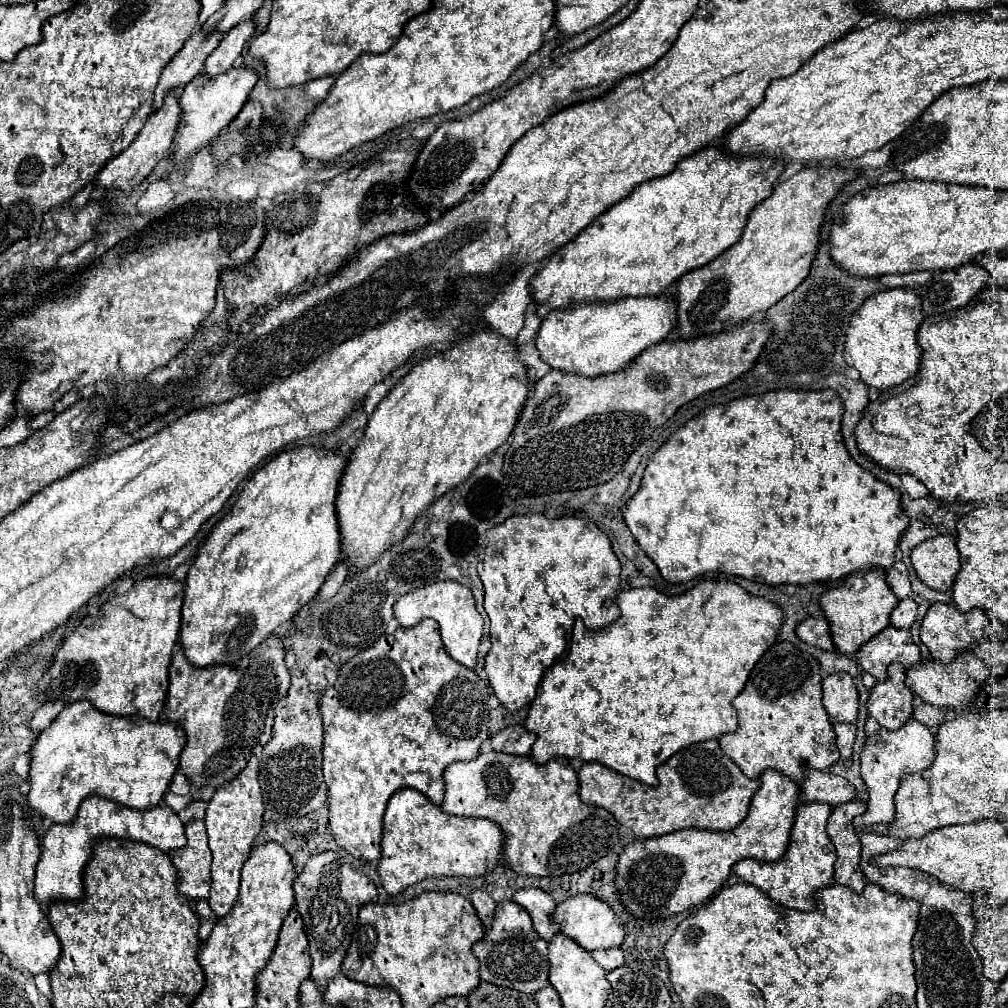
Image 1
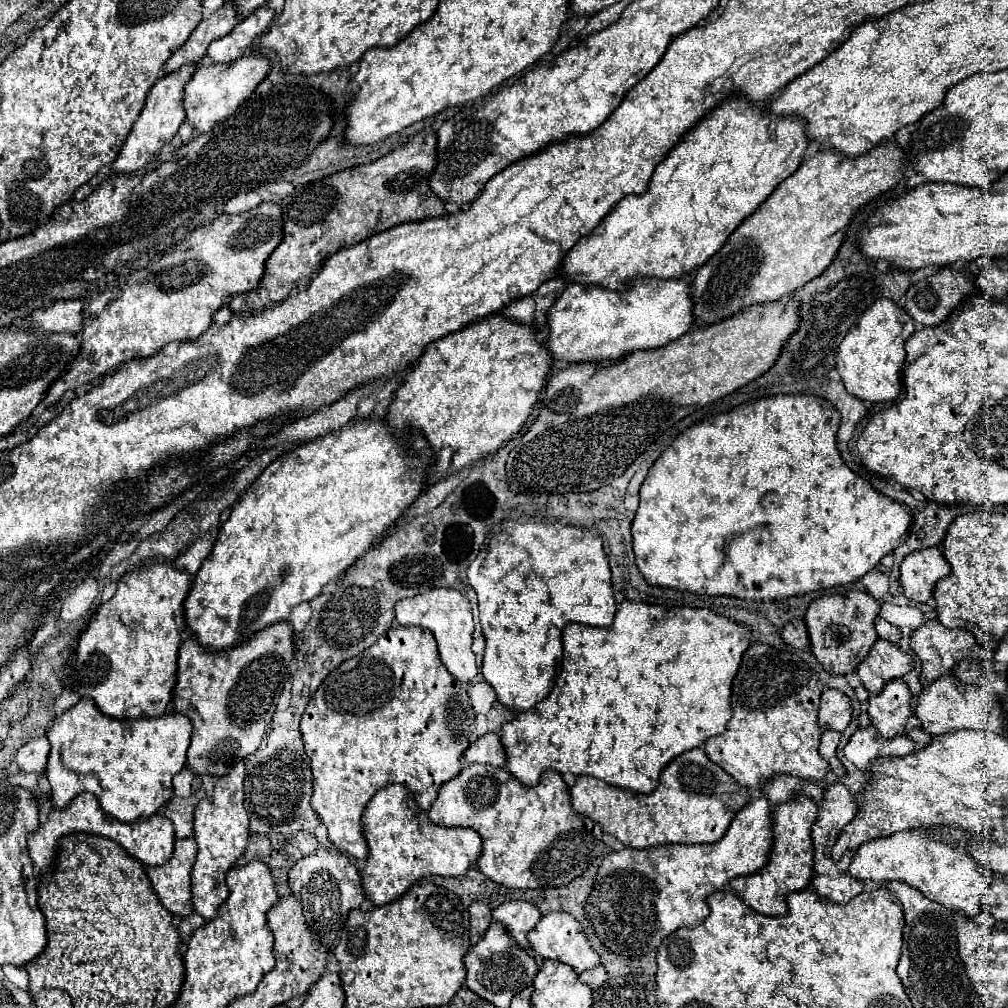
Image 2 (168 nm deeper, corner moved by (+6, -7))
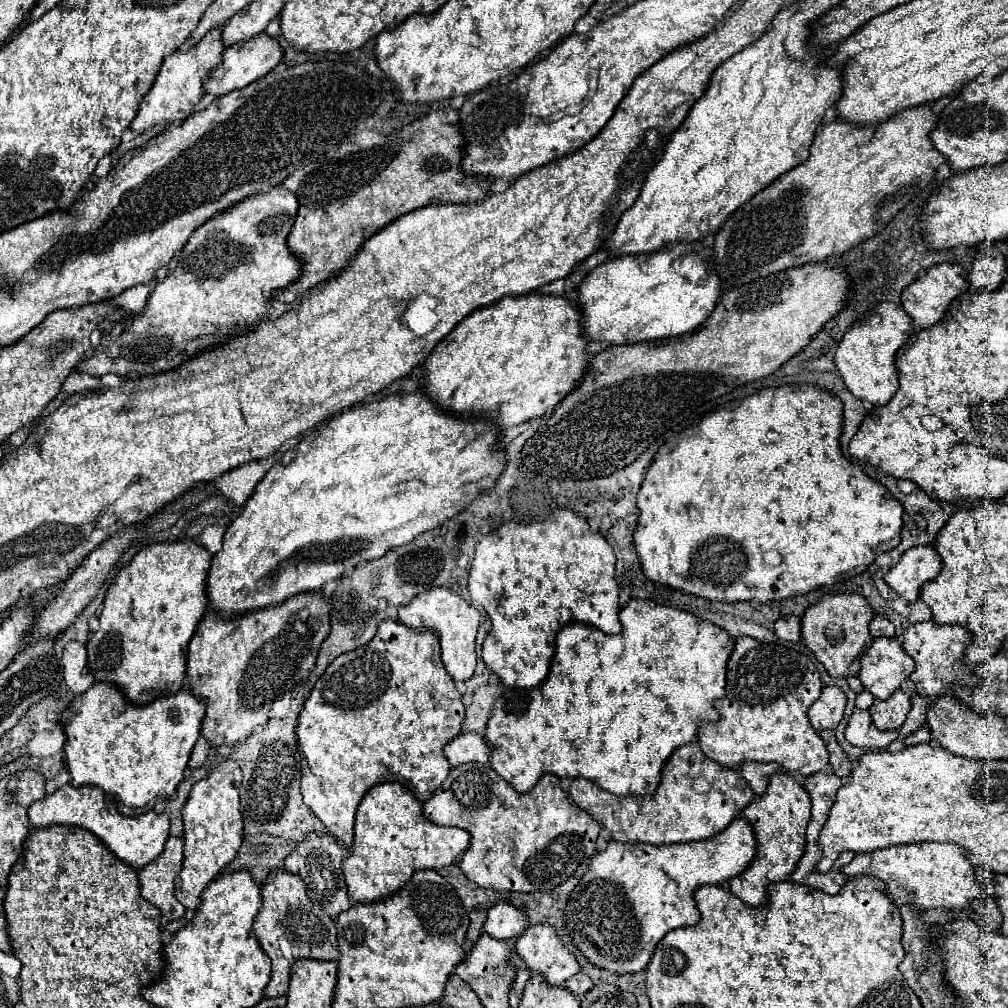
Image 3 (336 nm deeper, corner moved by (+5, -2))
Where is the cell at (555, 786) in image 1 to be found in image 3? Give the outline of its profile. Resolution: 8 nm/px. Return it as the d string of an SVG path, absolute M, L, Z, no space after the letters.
M463 764L453 768L445 782L423 804L423 814L435 824L457 826L471 834L469 848L457 866L477 886L495 892L547 892L577 870L579 850L589 850L589 820L583 822L581 816L575 816L577 808L579 806L575 806L561 790L555 774L543 774L533 790L519 794L499 778L489 764Z

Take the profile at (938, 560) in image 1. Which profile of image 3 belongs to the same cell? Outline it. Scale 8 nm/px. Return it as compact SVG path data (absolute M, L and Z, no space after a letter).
M915 546L885 574L885 582L909 604L919 600L919 590L941 570L941 558L933 546Z

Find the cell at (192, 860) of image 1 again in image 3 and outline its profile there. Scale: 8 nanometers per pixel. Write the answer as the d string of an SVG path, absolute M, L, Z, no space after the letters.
M169 836L163 852L151 864L137 872L141 884L141 896L151 902L159 912L177 920L183 916L185 908L175 898L175 876L179 874L179 866L183 860L183 838Z

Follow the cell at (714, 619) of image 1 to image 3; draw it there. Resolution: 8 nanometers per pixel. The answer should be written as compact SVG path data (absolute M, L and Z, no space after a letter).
M631 600L619 614L619 620L623 624L623 632L609 636L603 634L599 628L585 624L585 622L573 622L567 624L559 630L557 638L555 638L555 654L551 660L551 670L547 680L543 680L543 684L535 686L535 688L511 688L507 690L501 698L497 698L493 702L493 708L489 712L489 720L487 720L487 730L485 730L485 742L491 748L491 768L505 778L515 790L529 792L539 776L543 774L557 774L559 778L569 776L569 778L587 778L591 782L595 782L597 786L601 786L603 790L615 794L615 796L645 796L645 794L653 794L659 786L659 778L661 778L661 766L667 762L667 758L683 744L695 742L697 740L697 728L703 722L713 722L719 720L719 714L713 710L713 700L723 698L725 696L725 672L727 672L727 660L731 656L731 648L735 646L735 642L729 638L729 634L707 622L707 620L699 620L697 616L677 610L677 608L669 608L669 606L661 606L655 604L651 600Z

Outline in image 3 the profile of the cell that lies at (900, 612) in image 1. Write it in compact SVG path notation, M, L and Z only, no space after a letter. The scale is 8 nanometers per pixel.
M875 616L875 618L871 620L871 624L869 624L869 632L871 632L873 638L881 638L881 636L891 638L891 636L895 636L895 626L893 626L887 618Z

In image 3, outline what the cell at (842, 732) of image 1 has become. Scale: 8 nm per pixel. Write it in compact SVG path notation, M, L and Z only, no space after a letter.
M823 730L821 738L827 742L827 752L829 752L829 764L833 766L833 772L839 778L847 778L851 774L851 760L849 756L843 752L843 748L837 744L835 736L831 730Z

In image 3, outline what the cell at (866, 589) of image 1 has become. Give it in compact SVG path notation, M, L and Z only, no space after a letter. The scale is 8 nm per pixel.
M827 594L817 604L805 610L801 618L801 638L815 658L825 666L829 676L857 676L861 654L871 646L869 622L873 610L859 594Z

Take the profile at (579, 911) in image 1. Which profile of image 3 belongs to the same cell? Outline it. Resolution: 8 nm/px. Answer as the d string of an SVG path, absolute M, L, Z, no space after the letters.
M551 926L527 928L515 942L515 954L551 986L561 986L579 972L579 964Z

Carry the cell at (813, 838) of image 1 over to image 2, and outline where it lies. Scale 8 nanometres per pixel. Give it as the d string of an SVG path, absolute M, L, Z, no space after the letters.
M798 797L796 801L788 801L778 805L774 811L774 847L768 863L752 875L736 877L730 881L730 887L738 893L738 897L762 915L786 915L788 903L786 895L794 891L808 889L814 877L814 843L812 843L812 825L816 823L818 805L810 797Z

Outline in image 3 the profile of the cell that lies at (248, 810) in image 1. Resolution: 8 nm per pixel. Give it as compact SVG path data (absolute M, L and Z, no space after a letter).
M223 760L211 774L199 782L189 792L189 798L183 806L183 828L185 828L185 846L183 846L183 866L175 878L175 898L185 908L197 910L201 902L201 890L217 878L223 866L227 866L243 840L243 818L239 814L239 786L241 770L237 762Z

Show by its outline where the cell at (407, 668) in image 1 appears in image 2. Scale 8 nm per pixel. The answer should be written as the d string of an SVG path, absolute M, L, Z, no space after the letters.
M390 627L370 649L336 667L308 701L300 721L314 775L312 809L328 827L328 837L334 847L354 859L368 857L362 813L374 793L390 783L400 783L410 789L416 803L428 811L440 785L460 773L462 755L470 745L472 723L474 711L468 701L468 691L446 671L434 635L422 627Z

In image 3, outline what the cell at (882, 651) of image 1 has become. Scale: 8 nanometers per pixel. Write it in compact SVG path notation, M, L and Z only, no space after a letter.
M877 638L861 658L859 680L867 692L885 700L913 670L913 658L895 638Z

